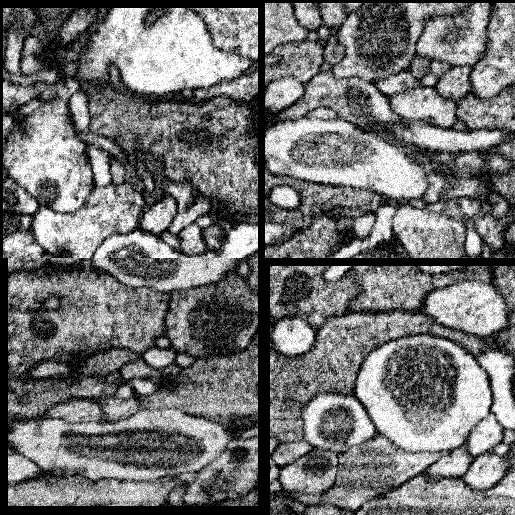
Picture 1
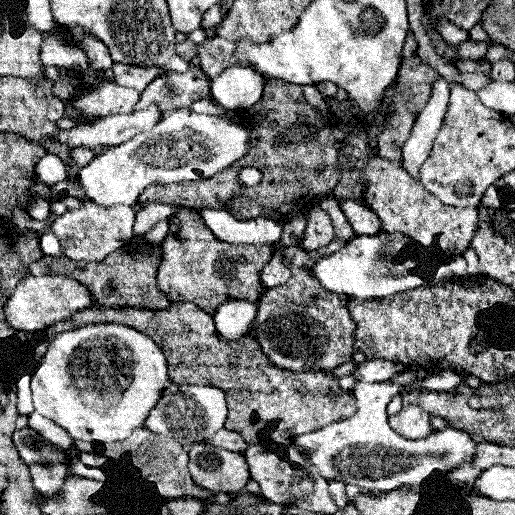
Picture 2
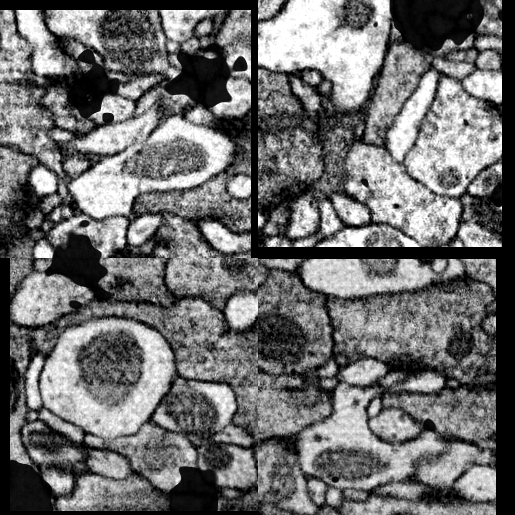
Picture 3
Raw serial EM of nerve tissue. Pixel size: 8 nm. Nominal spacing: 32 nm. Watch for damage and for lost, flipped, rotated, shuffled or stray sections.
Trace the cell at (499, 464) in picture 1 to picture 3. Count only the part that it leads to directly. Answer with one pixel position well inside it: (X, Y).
(61, 484)

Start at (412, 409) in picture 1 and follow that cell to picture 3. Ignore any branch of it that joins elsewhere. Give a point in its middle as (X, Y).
(107, 376)

